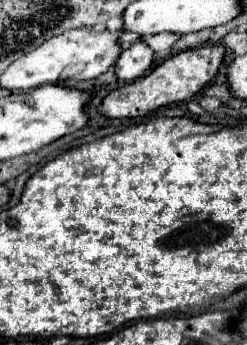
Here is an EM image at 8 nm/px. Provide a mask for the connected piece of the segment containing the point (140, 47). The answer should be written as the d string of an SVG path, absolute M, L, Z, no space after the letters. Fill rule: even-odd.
M136 42L116 60L116 76L122 82L132 82L146 74L154 62L154 52L146 42Z

